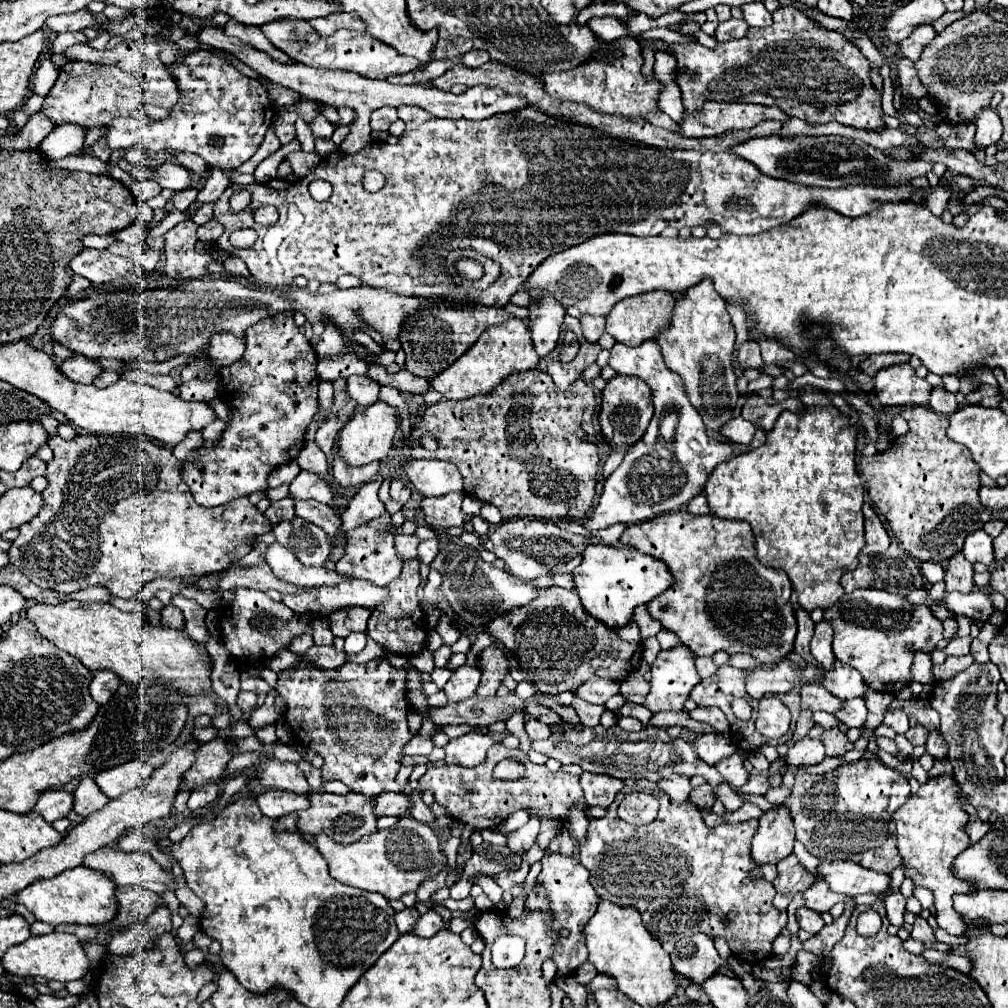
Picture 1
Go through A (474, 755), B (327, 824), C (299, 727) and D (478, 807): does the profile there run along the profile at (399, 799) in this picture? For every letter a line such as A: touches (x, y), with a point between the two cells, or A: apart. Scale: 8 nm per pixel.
A: apart
B: touches (372, 808)
C: touches (389, 790)
D: apart

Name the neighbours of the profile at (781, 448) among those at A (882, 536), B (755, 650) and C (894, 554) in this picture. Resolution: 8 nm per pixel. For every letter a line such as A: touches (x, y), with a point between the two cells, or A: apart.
A: touches (863, 526)
B: touches (754, 546)
C: touches (848, 570)

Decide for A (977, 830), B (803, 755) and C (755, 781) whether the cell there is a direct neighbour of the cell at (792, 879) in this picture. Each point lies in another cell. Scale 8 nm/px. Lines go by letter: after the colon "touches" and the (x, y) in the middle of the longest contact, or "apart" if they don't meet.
A: apart
B: apart
C: apart

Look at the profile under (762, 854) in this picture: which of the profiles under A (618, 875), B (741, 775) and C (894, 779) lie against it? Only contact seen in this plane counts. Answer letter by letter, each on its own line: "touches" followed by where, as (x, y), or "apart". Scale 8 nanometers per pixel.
A: touches (750, 845)
B: apart
C: touches (791, 819)

